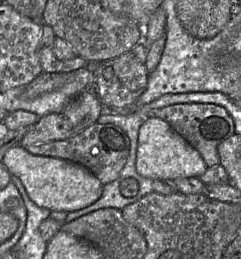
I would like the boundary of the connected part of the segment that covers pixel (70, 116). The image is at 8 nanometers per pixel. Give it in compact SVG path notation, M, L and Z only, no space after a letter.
M90 88L74 99L59 113L41 116L21 139L19 146L25 148L34 143L68 139L97 122L104 106L95 88Z

